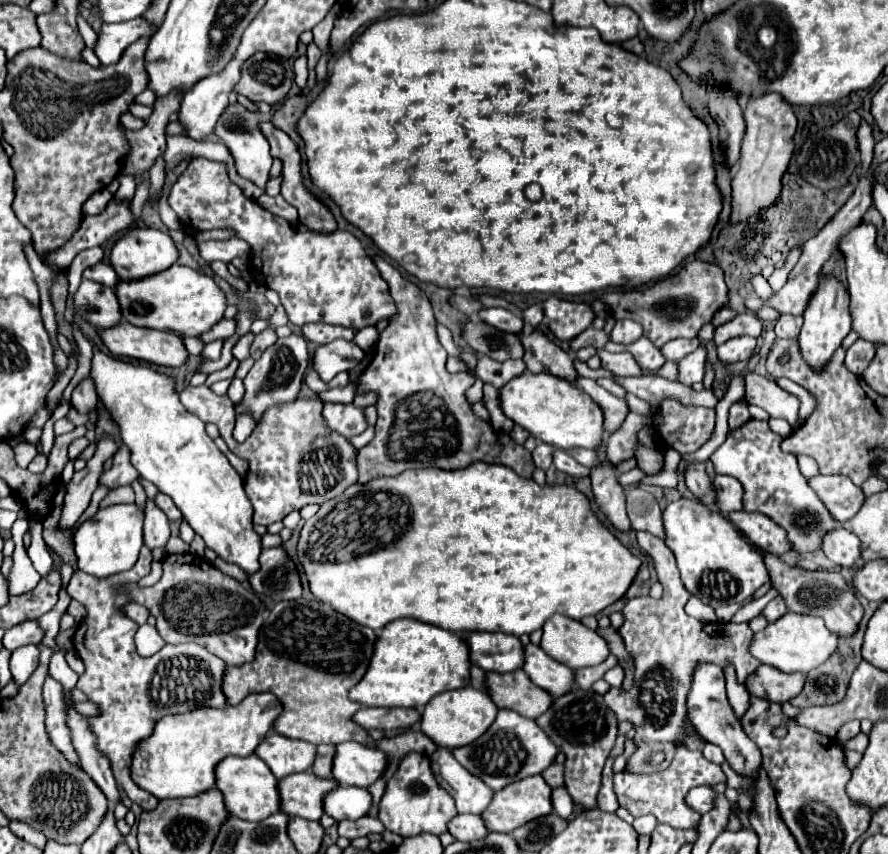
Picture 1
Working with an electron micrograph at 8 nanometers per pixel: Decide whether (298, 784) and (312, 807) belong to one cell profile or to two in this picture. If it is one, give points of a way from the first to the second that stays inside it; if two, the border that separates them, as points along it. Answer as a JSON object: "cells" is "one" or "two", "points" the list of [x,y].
{"cells":"one","points":[[312,789]]}

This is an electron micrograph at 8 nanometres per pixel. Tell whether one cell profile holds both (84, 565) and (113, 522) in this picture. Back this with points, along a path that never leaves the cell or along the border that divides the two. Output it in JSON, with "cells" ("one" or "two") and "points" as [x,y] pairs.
{"cells":"one","points":[[100,559],[116,525]]}

